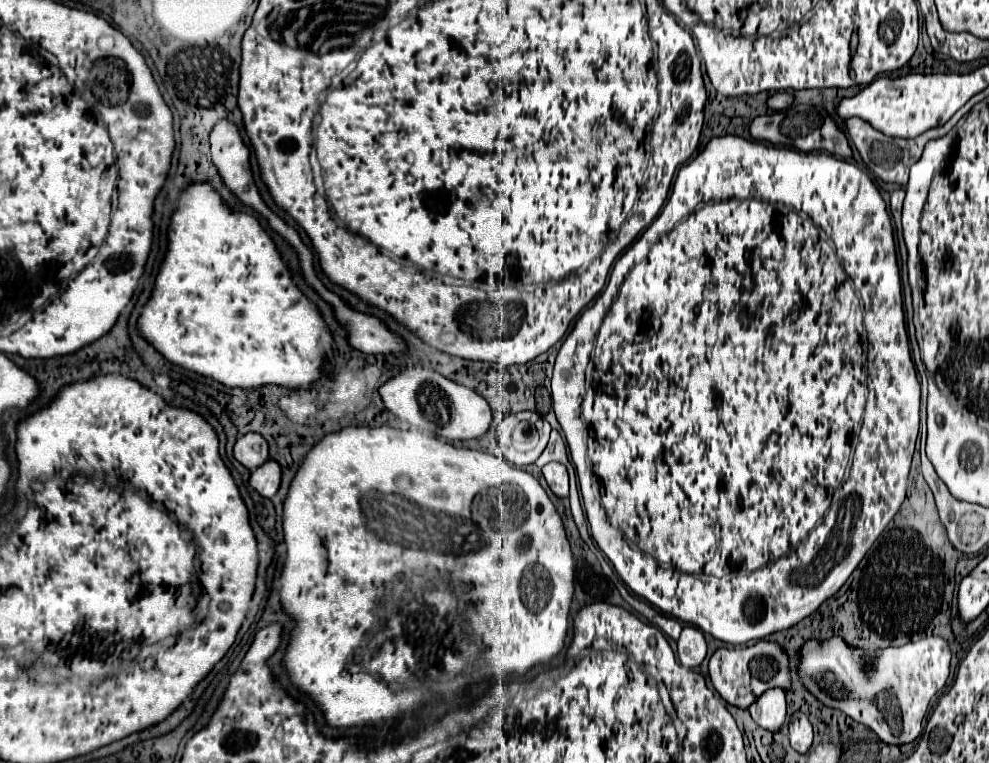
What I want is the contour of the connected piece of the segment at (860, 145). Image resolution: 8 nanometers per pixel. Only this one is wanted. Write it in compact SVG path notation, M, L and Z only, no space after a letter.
M967 101L945 125L941 125L941 127L935 127L935 129L929 129L929 131L925 131L923 135L919 135L919 137L915 137L915 139L895 139L895 137L887 137L887 135L883 135L883 133L879 133L877 129L873 129L867 121L863 121L863 119L859 119L859 117L851 117L851 119L847 119L845 121L845 129L847 129L847 135L849 135L849 139L853 141L853 145L857 147L857 151L859 151L859 155L861 155L861 159L865 161L865 165L869 167L869 171L875 175L875 161L877 161L877 177L881 177L885 183L897 183L897 185L904 186L907 184L907 173L909 173L909 167L921 157L921 153L923 153L923 147L925 147L925 143L927 141L931 141L931 139L937 139L937 137L941 137L941 135L945 135L955 123L957 123L957 119L959 117L963 117L969 109L973 107L973 103L971 101Z

